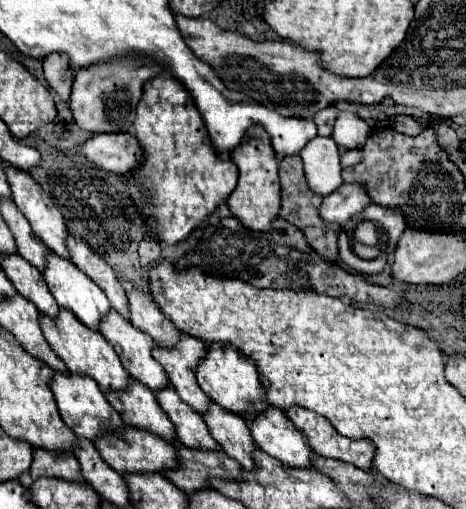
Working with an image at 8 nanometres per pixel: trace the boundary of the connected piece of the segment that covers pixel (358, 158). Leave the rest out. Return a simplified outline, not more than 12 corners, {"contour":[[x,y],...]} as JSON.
{"contour":[[349,150],[340,157],[342,168],[359,164],[361,150]]}

